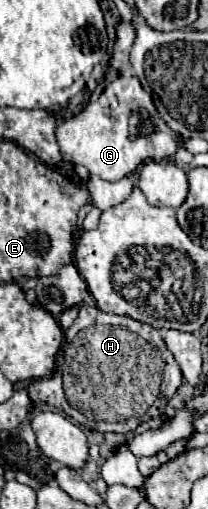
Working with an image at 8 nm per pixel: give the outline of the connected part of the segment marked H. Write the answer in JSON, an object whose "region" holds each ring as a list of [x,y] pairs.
{"region":[[[83,305],[79,309],[79,317],[75,323],[65,329],[67,335],[67,351],[63,357],[61,369],[55,371],[49,379],[35,379],[29,383],[29,397],[31,401],[43,401],[65,415],[73,417],[79,425],[89,427],[93,431],[107,431],[107,425],[123,425],[123,421],[133,419],[133,423],[145,423],[149,421],[149,409],[151,407],[163,407],[165,411],[167,401],[175,395],[177,387],[183,381],[183,375],[173,359],[173,355],[167,351],[163,339],[159,337],[157,329],[139,321],[133,321],[123,315],[113,315],[99,311],[97,307]]]}

